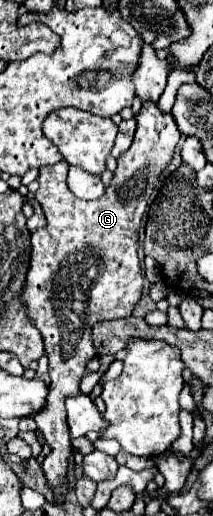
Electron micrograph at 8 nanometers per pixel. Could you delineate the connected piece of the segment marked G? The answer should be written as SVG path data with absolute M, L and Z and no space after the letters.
M144 103L136 121L138 121L138 129L136 129L134 141L132 141L130 149L118 159L118 167L112 175L112 181L100 199L76 201L74 193L66 185L69 165L64 161L42 167L40 175L38 175L40 189L36 191L36 201L42 205L42 211L46 217L46 227L32 231L30 269L28 269L26 283L22 287L24 293L20 295L20 299L24 303L26 317L42 333L44 351L46 351L48 363L50 363L48 403L40 413L34 415L34 421L38 423L38 429L42 431L46 443L52 447L50 455L46 455L46 459L42 461L42 469L44 469L50 489L58 497L66 493L64 479L66 479L68 457L72 453L64 401L70 395L78 395L80 381L88 373L86 363L96 355L94 345L90 343L90 331L92 331L94 323L106 321L106 319L128 317L142 295L144 277L142 277L142 269L140 269L140 261L138 261L138 231L140 231L142 217L148 207L148 199L154 193L154 183L158 181L162 169L170 163L174 149L180 141L180 133L178 133L178 127L176 127L172 115L160 113L154 103Z

